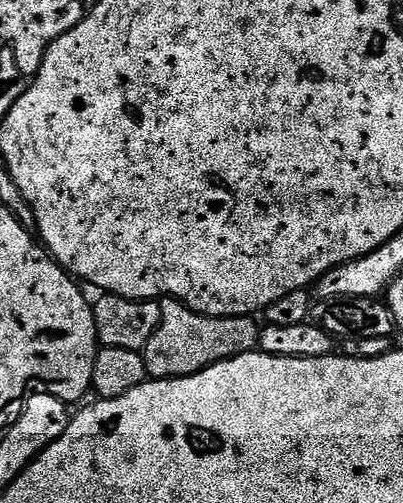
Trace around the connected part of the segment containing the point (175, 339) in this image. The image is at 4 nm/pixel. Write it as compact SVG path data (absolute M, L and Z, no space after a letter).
M161 301L161 322L143 351L145 372L153 379L189 377L220 361L254 352L258 348L262 326L248 317L206 317L181 301Z

